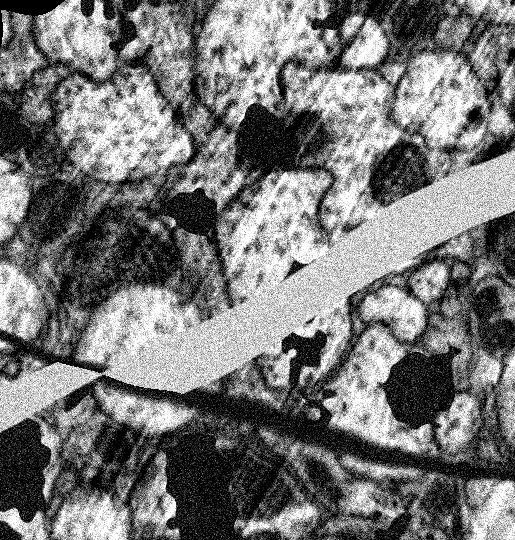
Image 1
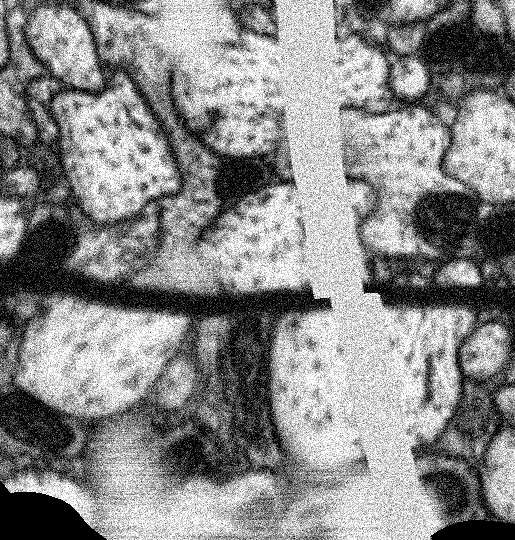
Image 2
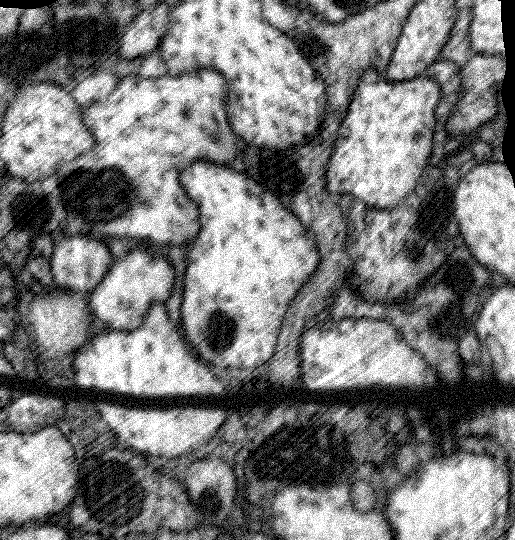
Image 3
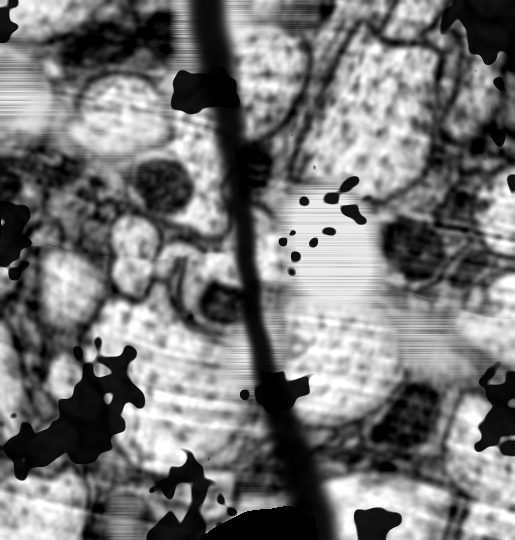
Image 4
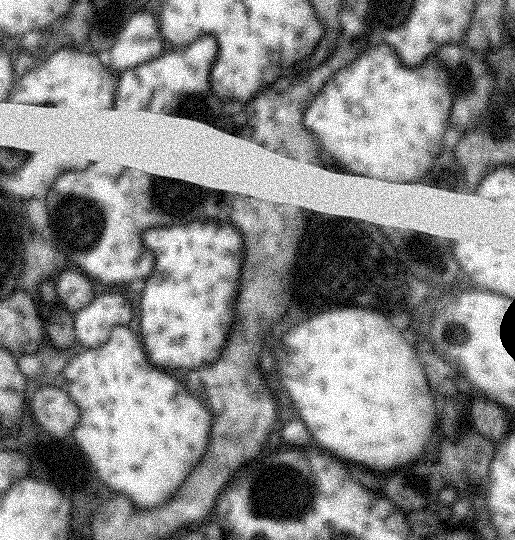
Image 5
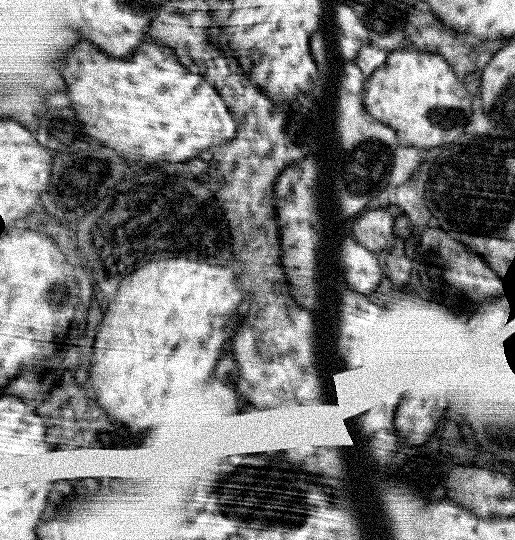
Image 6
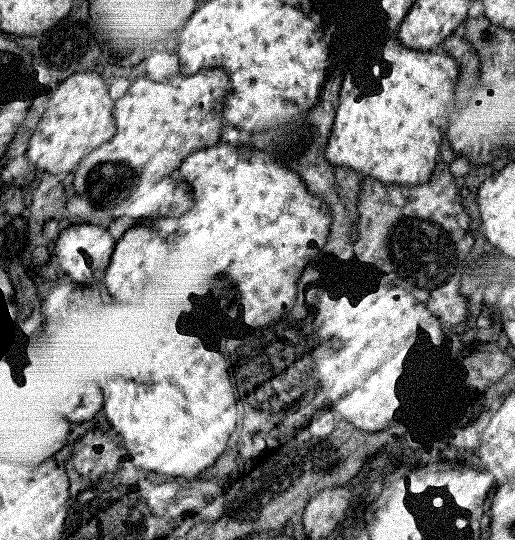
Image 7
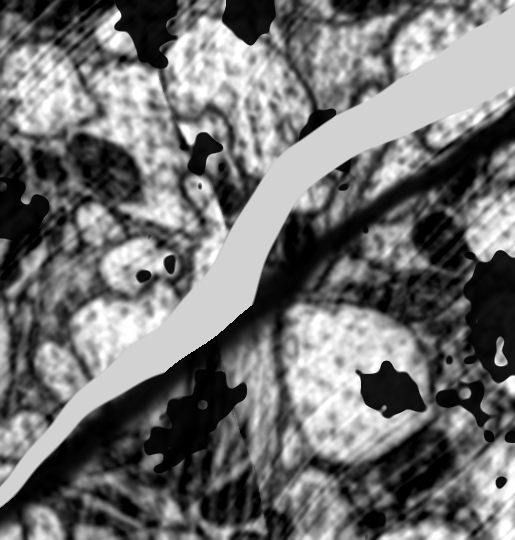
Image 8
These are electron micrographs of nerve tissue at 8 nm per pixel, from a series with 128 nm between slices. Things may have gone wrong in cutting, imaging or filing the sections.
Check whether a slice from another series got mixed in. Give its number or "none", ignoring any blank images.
none

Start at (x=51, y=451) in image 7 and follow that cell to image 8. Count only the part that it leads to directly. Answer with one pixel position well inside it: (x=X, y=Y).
(x=15, y=438)

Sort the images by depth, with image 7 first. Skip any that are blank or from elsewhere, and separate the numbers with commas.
7, 4, 3, 2, 8, 1, 6, 5

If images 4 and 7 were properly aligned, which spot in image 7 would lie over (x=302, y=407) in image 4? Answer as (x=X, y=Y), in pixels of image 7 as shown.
(x=350, y=410)

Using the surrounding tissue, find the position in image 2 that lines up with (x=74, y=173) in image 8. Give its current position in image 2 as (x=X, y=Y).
(x=477, y=238)

